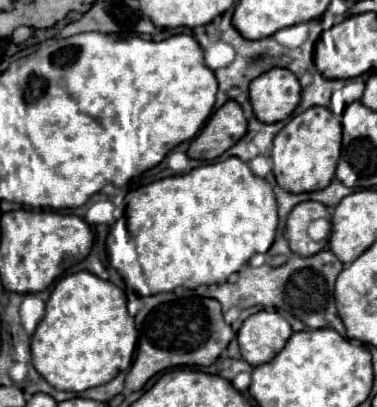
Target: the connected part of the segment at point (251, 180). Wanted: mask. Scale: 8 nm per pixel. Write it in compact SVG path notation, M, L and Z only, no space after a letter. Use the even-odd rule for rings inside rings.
M236 156L198 166L188 174L162 178L134 190L130 196L125 214L110 228L106 248L110 266L120 272L126 286L138 296L168 292L178 286L198 288L202 284L222 284L254 254L268 252L275 240L278 207L272 186L264 178L254 176L248 164Z

